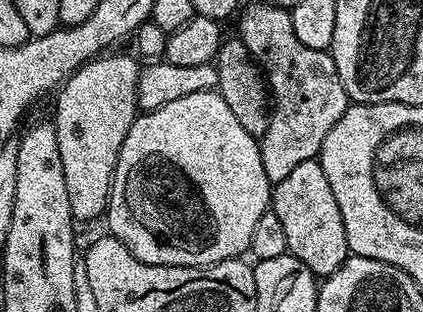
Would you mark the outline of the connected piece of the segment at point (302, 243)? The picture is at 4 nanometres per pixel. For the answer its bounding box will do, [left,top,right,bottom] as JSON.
[270,159,350,278]

